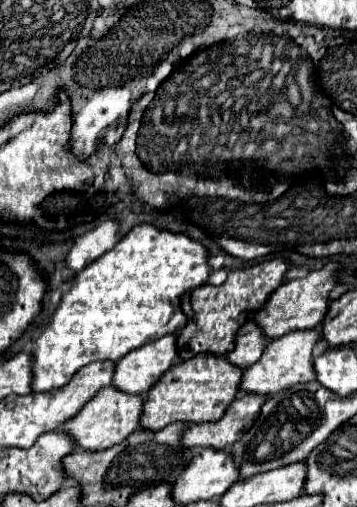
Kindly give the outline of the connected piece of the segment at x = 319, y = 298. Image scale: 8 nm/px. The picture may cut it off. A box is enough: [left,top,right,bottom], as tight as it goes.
[248,262,338,340]

